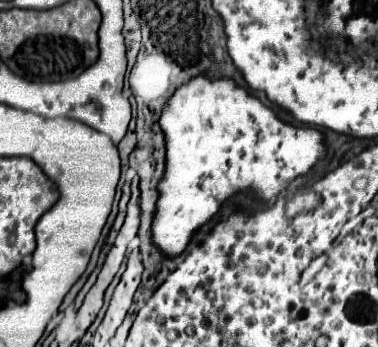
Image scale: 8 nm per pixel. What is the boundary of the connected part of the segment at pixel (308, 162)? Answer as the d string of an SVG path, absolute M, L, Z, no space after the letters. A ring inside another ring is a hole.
M196 77L188 85L186 91L180 87L170 97L160 117L168 141L168 169L158 185L160 197L152 239L168 257L180 255L188 247L192 233L208 223L236 191L252 191L262 199L270 199L286 189L292 179L308 173L326 153L322 133L282 123L271 107L246 95L232 81Z

